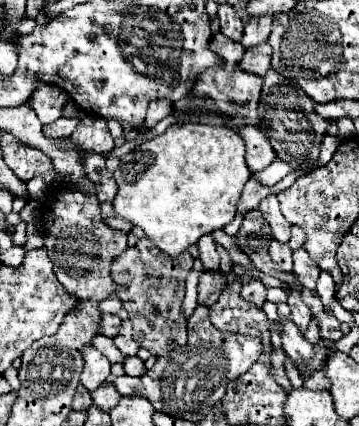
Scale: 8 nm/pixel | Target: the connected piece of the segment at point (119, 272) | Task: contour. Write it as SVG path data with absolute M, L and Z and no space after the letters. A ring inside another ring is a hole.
M148 238L138 240L136 246L128 248L112 264L112 278L118 284L116 296L130 314L130 322L134 324L134 340L156 357L167 356L174 348L186 344L188 318L182 314L182 300L184 280L190 274L192 264L194 258L188 252L168 260L166 254L162 254Z

